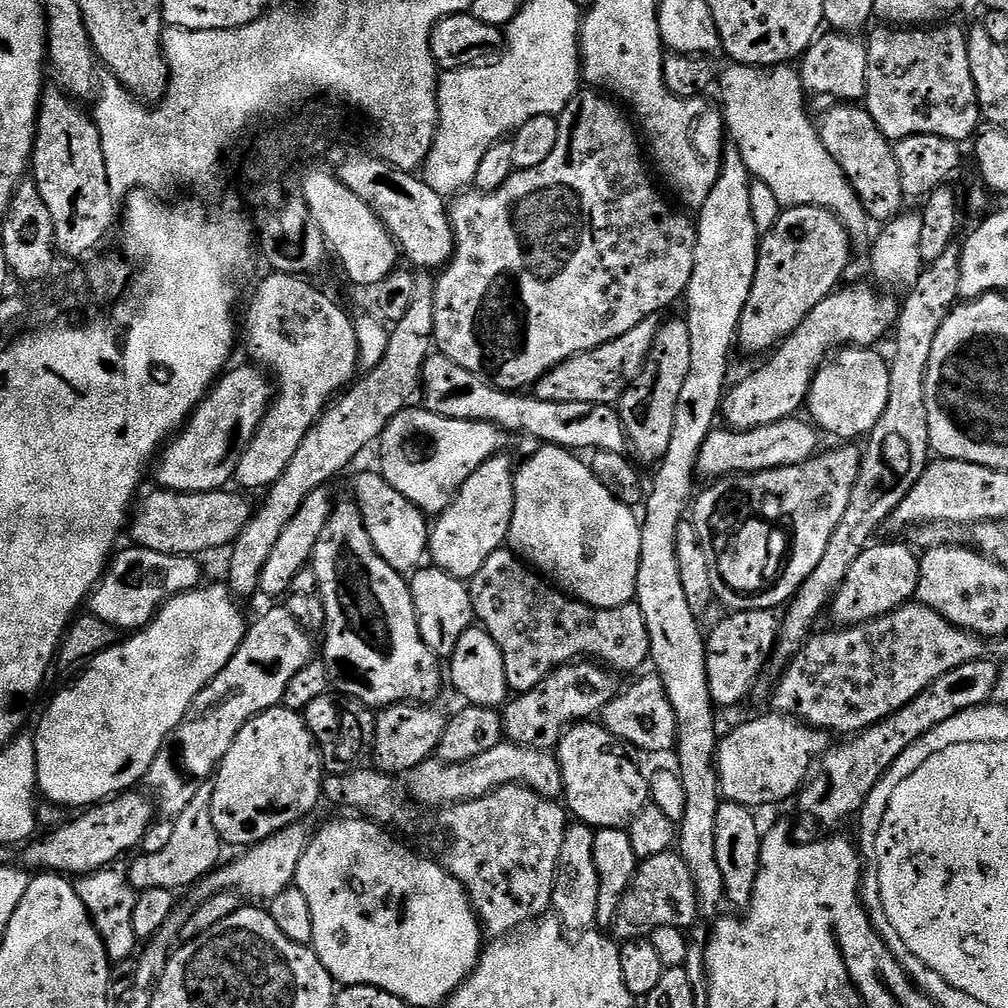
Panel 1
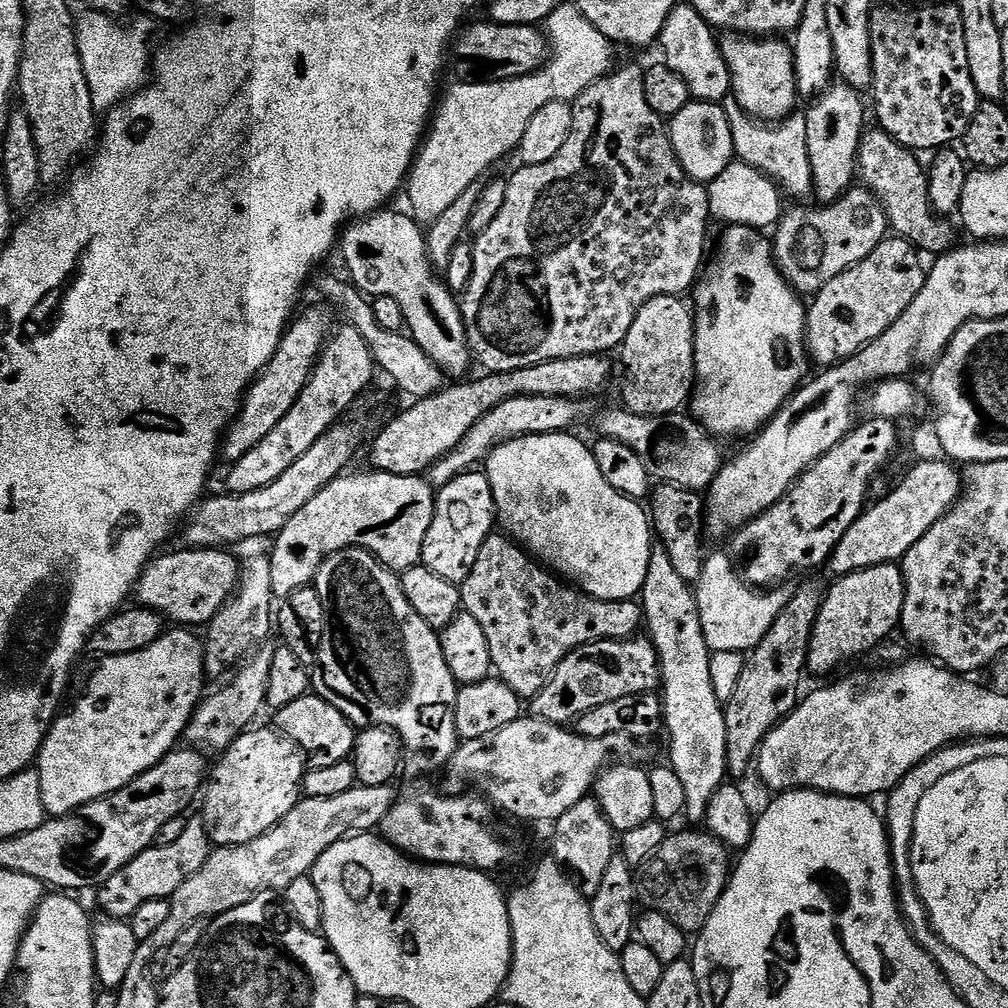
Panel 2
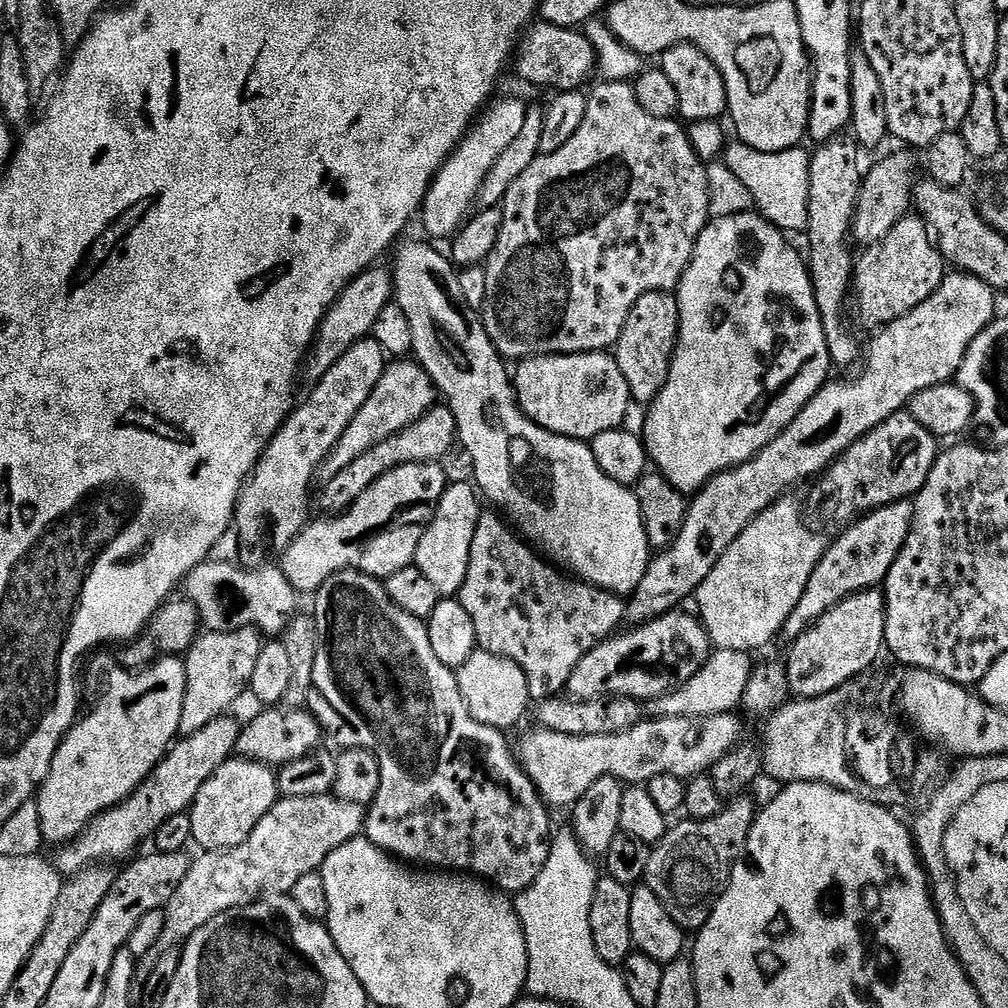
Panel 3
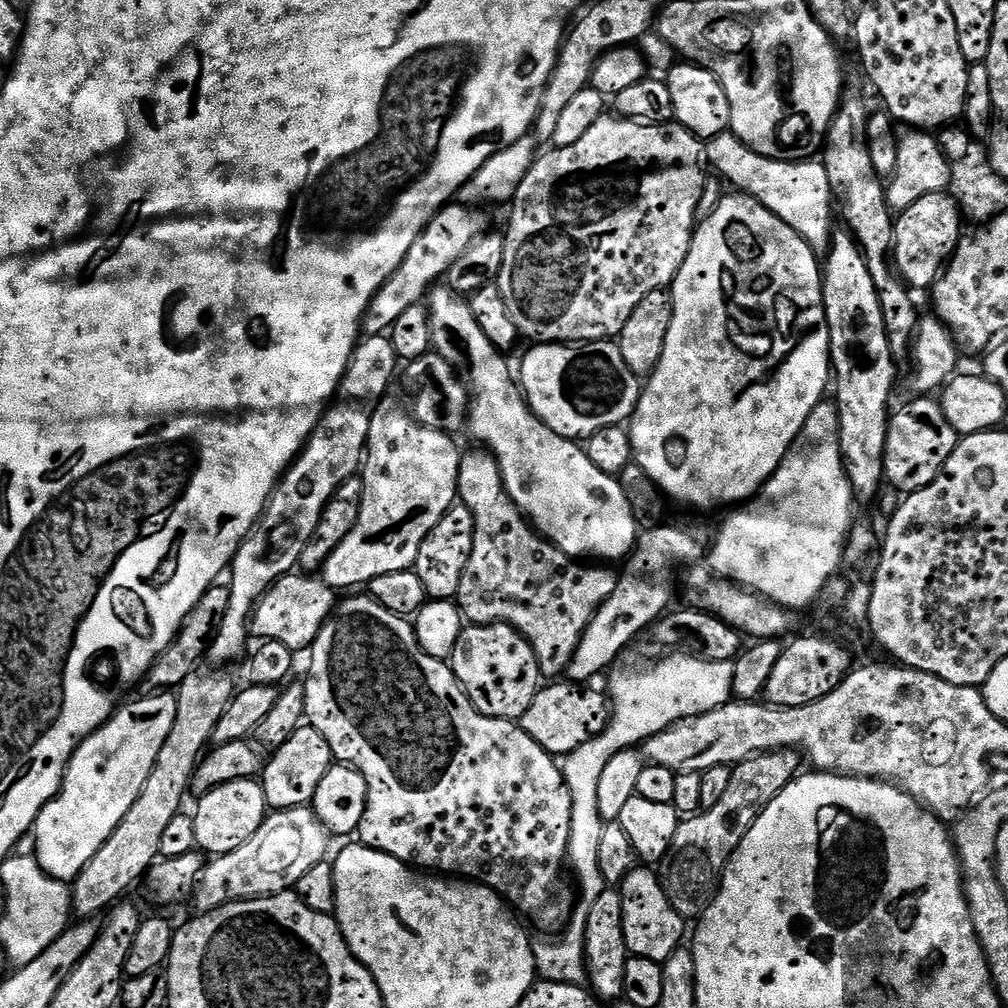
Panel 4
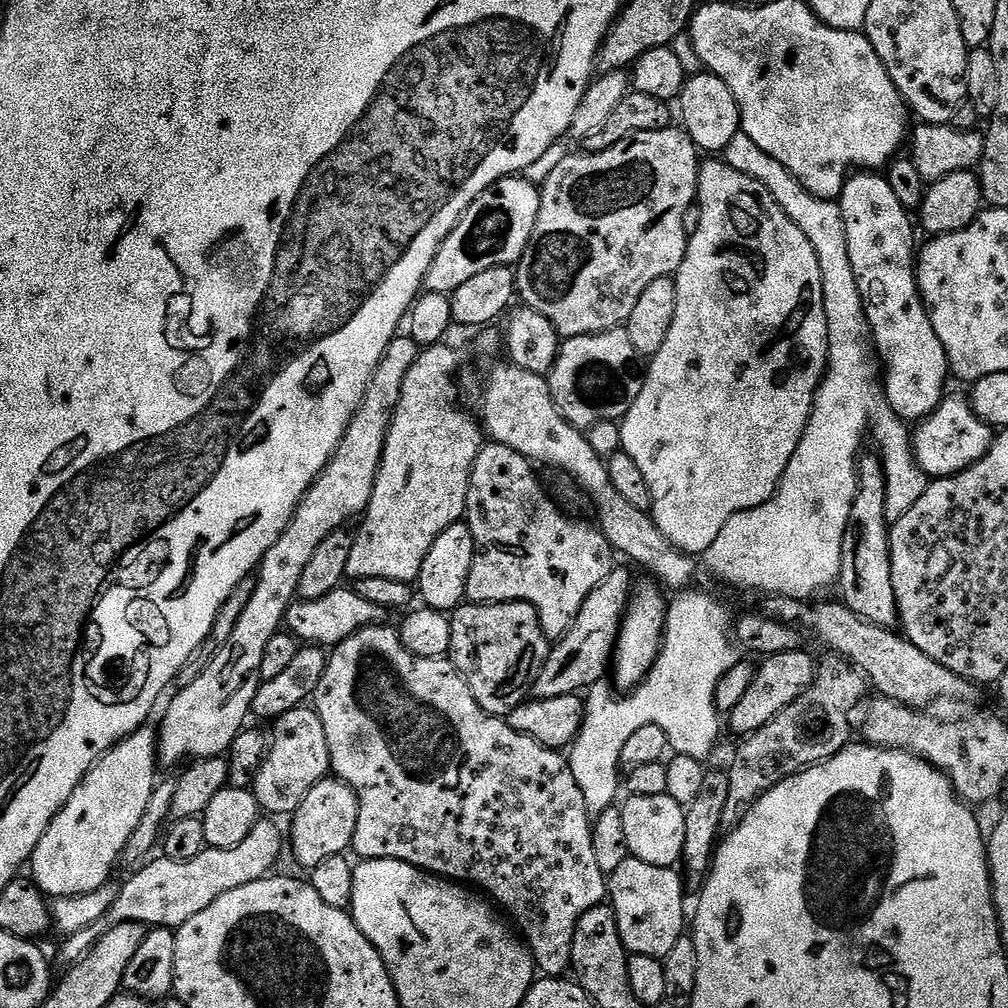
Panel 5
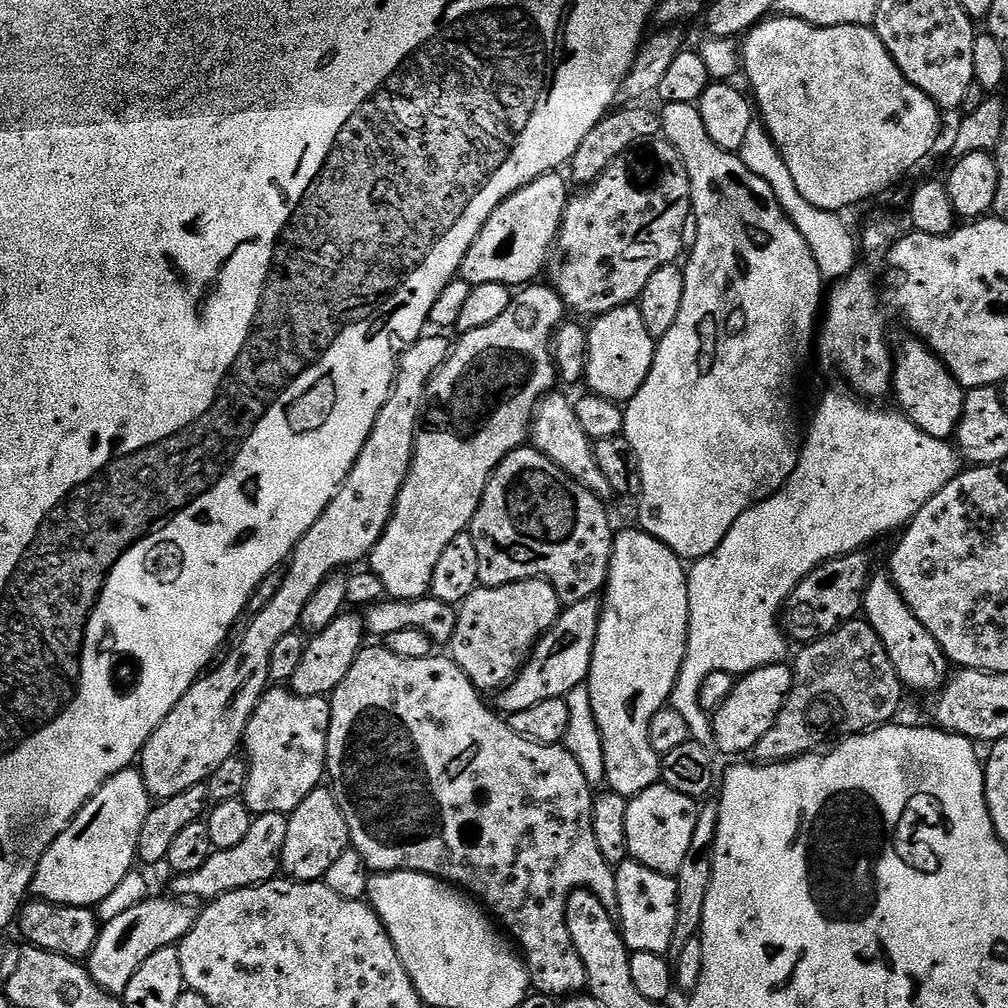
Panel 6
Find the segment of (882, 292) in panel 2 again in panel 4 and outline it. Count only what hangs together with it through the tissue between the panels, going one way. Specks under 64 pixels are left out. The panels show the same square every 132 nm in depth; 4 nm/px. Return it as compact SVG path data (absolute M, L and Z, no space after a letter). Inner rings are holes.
M939 192L918 198L914 206L895 217L896 238L890 256L894 261L895 271L909 289L928 290L940 279L940 273L960 244L960 212L962 214L962 208L955 195Z

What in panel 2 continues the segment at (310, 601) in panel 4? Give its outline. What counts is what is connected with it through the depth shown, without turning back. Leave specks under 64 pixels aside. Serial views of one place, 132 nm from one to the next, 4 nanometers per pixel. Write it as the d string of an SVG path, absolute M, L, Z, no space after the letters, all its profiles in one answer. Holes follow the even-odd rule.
M189 547L188 552L172 552L169 556L165 554L157 555L149 560L144 568L144 573L140 575L140 581L136 583L134 596L143 607L153 608L155 612L175 622L180 626L196 626L200 624L206 626L218 614L218 610L227 600L231 600L238 583L238 577L242 571L241 565L236 565L236 560L231 556L231 551L221 550L219 548L193 548Z

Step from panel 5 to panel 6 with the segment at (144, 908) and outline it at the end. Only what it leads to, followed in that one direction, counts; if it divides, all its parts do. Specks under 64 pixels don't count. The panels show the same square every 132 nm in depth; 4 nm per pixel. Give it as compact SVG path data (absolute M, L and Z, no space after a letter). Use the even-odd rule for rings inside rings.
M285 814L256 816L250 826L250 834L246 834L246 838L238 842L238 846L230 846L230 850L213 851L198 870L188 875L177 875L173 879L171 895L176 898L197 896L198 899L204 900L203 902L211 902L227 892L265 884L277 875L278 868L274 861L280 855L281 844L286 842L287 829L288 816Z

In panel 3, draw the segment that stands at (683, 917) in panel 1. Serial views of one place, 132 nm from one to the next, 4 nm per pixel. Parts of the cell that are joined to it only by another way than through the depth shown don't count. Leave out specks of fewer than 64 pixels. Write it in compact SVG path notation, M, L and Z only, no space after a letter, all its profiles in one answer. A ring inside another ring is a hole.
M732 798L714 818L684 818L681 824L673 823L660 843L653 847L643 883L658 894L658 902L666 906L681 928L698 930L708 920L712 907L718 903L730 882L736 861L744 855L753 819L753 801Z

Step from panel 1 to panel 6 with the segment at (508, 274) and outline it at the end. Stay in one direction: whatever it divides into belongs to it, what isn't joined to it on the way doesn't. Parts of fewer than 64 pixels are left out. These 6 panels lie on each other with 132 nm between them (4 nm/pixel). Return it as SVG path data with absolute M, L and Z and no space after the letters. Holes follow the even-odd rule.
M653 138L614 158L598 179L577 192L580 193L569 199L560 223L560 233L552 245L546 265L546 280L562 298L569 313L595 318L624 304L639 301L650 274L654 274L658 266L674 264L681 259L685 251L682 226L687 216L692 214L692 191L678 150L669 140Z

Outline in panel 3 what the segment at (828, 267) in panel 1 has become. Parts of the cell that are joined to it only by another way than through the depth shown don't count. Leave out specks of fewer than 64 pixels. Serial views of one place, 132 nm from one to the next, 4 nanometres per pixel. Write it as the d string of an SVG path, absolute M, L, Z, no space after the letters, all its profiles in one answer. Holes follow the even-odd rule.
M912 150L900 151L904 152L892 152L889 156L882 157L869 172L867 169L863 173L856 213L852 219L851 239L857 245L881 244L886 234L890 234L890 230L894 230L894 226L898 226L898 222L913 211L914 189L918 179L918 156Z

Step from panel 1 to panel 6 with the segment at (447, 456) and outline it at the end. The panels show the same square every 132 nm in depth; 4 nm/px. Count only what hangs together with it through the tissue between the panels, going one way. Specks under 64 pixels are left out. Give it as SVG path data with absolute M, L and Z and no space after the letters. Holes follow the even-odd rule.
M635 303L624 304L591 321L588 333L588 361L584 371L587 391L607 400L627 402L642 390L642 382L652 369L657 341L642 323L642 314Z

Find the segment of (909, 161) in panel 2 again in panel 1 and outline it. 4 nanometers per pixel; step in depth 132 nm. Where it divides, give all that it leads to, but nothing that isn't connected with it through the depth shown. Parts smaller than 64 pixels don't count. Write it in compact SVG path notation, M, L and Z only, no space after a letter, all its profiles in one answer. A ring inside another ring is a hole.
M836 102L828 107L832 108L826 109L820 118L818 116L822 144L845 172L871 219L876 222L894 219L905 207L903 204L906 203L906 197L899 182L893 141L887 140L882 130L878 130L867 107L857 106L852 102Z

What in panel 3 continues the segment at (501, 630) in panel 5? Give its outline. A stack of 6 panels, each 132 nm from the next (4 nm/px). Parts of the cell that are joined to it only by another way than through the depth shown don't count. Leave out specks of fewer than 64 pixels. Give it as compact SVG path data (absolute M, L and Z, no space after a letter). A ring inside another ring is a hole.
M478 650L470 654L464 665L455 669L455 673L458 690L462 690L462 698L470 714L491 728L509 730L527 714L528 704L533 703L526 674L522 674L522 666L505 656Z

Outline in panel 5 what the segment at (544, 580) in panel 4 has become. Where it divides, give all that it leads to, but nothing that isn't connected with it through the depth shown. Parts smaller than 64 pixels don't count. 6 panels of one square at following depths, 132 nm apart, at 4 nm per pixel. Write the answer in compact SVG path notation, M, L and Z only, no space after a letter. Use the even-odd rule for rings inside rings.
M488 442L485 443L484 449L478 454L478 458L472 467L472 477L468 483L466 523L468 529L474 534L476 553L474 554L474 562L470 566L470 578L466 586L466 597L474 604L526 602L530 606L534 606L534 610L542 622L542 630L548 636L549 641L555 642L561 640L570 630L574 618L578 618L578 610L582 610L582 602L586 602L588 595L594 590L598 590L598 586L602 586L602 578L606 578L606 574L612 572L614 567L614 561L612 561L614 549L610 541L604 537L603 532L600 531L595 523L587 524L584 520L575 520L574 517L567 516L567 514L552 501L551 498L548 497L547 490L544 489L543 482L536 477L535 470L537 471L533 461L527 460L522 454L518 454L518 450L510 450L510 446L502 446L495 442Z

